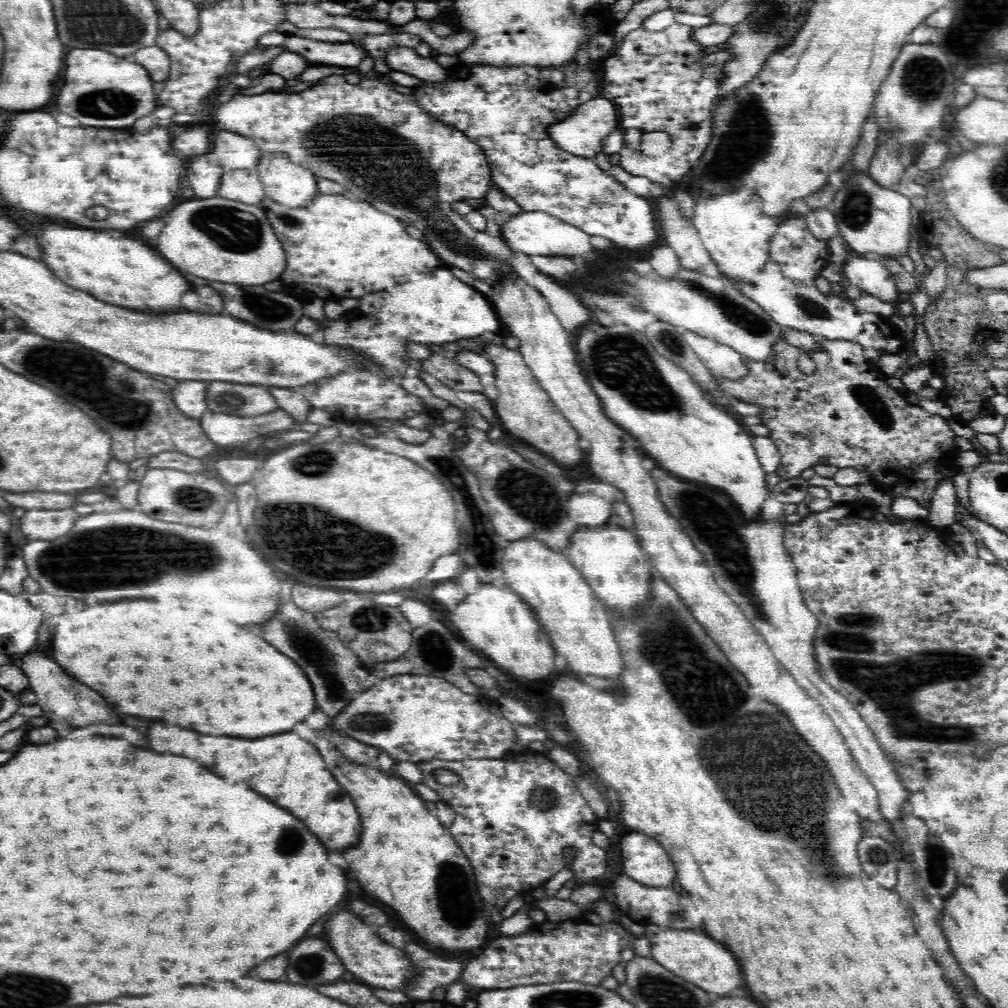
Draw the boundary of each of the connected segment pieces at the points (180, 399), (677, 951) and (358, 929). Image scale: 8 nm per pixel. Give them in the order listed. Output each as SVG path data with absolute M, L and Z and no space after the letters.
M179 381L173 388L175 407L186 416L199 418L209 410L206 402L206 381Z
M662 930L649 936L651 942L651 956L658 964L676 976L682 977L691 984L706 992L726 994L730 988L740 988L742 984L742 972L734 958L730 958L730 952L726 952L722 946L714 944L710 938L704 938L702 934L696 934L692 930Z
M336 912L336 914L332 914L328 918L326 926L324 926L324 932L326 932L326 938L328 938L332 950L342 960L346 970L356 976L357 982L362 980L362 982L378 986L378 988L398 991L398 988L404 988L408 984L410 976L414 978L414 974L416 974L410 968L410 962L408 962L408 958L404 956L402 950L392 948L392 946L384 944L380 938L376 938L374 936L376 929L364 924L363 920L358 920L352 912Z

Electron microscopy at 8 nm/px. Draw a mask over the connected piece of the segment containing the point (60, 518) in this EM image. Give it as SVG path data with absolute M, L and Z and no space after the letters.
M73 509L30 510L22 518L22 534L34 540L55 540L70 532L70 528L80 518Z

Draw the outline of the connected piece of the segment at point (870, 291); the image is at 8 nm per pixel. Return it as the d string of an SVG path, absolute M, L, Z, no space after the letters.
M852 255L846 260L842 271L844 278L854 287L864 291L870 299L876 298L894 306L900 299L905 298L898 291L894 277L880 260Z

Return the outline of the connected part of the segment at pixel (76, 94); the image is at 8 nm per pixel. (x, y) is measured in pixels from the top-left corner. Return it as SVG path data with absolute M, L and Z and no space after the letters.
M86 48L72 50L66 56L64 86L58 94L56 108L82 122L82 126L96 126L97 129L130 129L142 116L148 116L156 109L156 83L148 70L136 62L122 60L105 50Z

